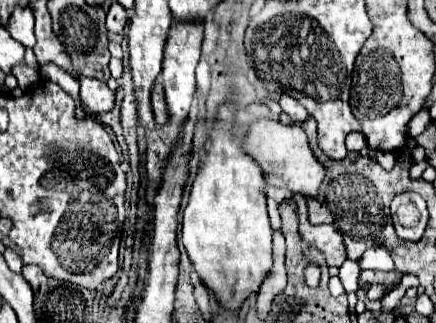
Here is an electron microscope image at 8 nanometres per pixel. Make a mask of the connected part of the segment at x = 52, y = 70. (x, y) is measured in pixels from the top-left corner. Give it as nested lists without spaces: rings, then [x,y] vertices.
[[[48,63],[41,67],[40,76],[44,80],[59,84],[65,92],[72,96],[76,103],[76,116],[79,119],[83,119],[85,112],[83,112],[83,108],[81,108],[81,101],[79,99],[80,85],[78,80],[74,79],[65,70],[59,68],[53,63]]]

